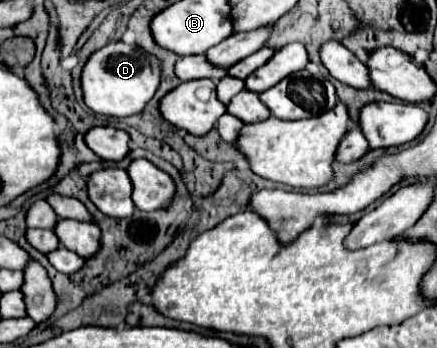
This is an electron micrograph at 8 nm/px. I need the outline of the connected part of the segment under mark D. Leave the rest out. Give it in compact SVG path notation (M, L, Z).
M124 41L108 43L106 47L98 49L82 71L82 89L86 105L110 117L130 117L138 115L146 103L158 91L158 83L162 79L162 61L136 45L126 45Z

